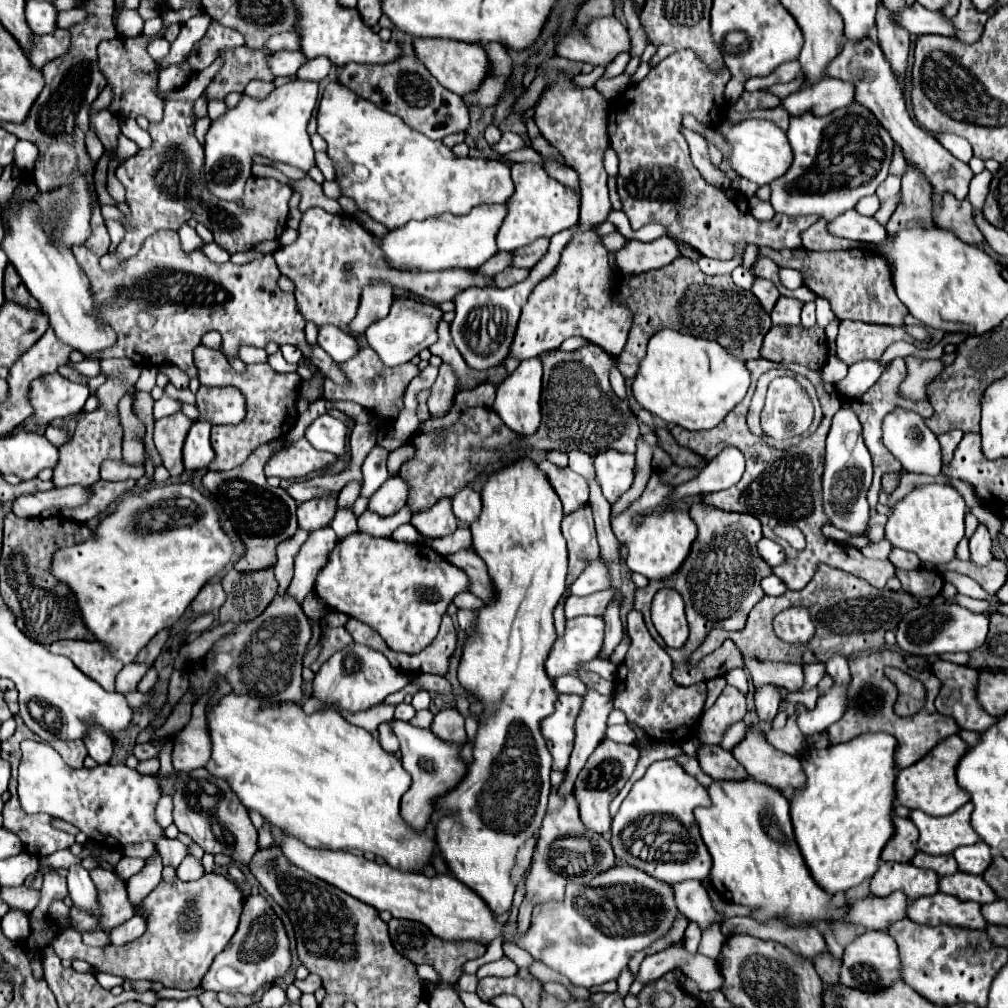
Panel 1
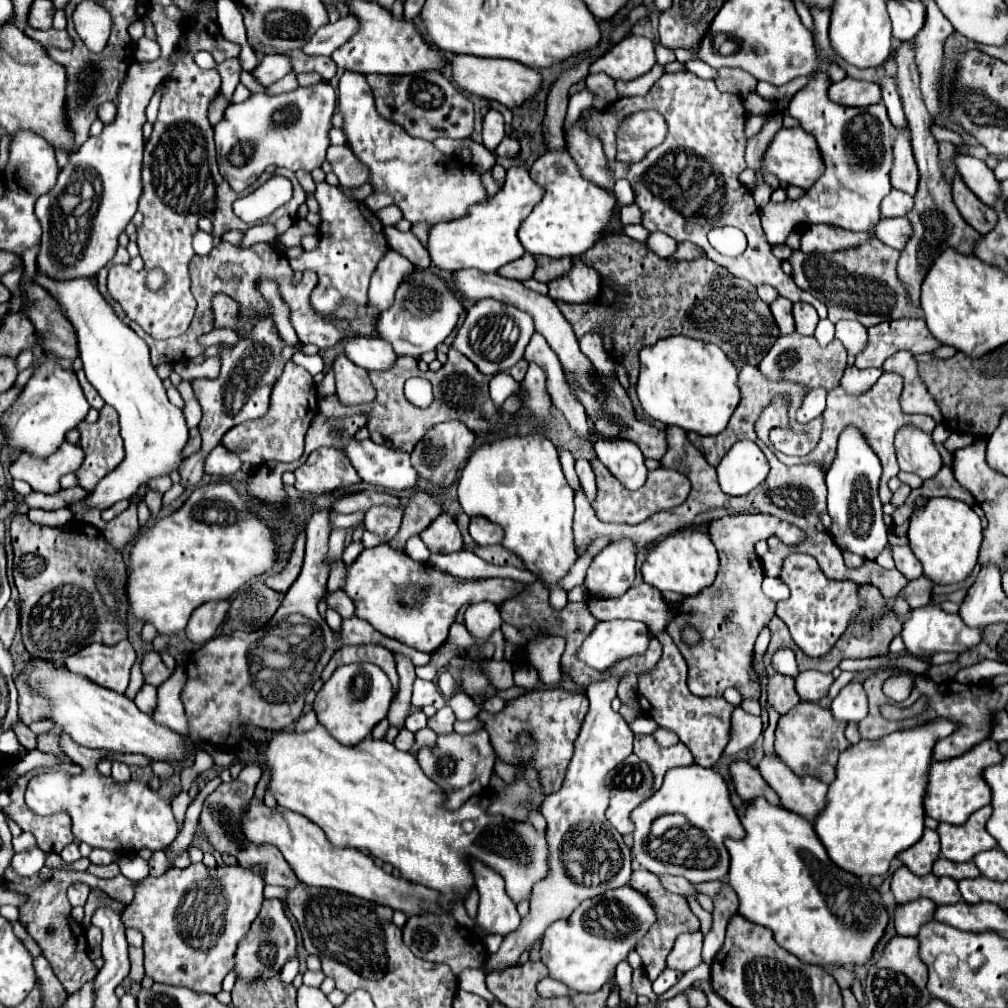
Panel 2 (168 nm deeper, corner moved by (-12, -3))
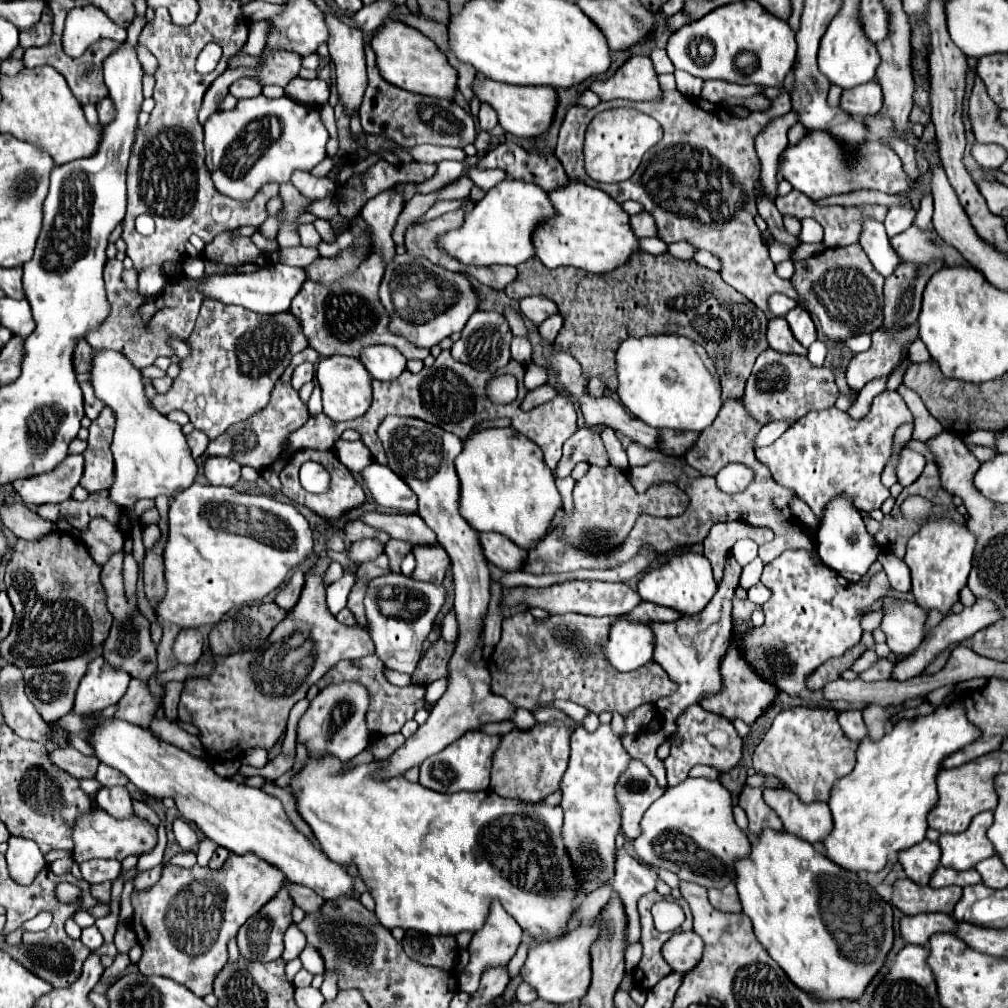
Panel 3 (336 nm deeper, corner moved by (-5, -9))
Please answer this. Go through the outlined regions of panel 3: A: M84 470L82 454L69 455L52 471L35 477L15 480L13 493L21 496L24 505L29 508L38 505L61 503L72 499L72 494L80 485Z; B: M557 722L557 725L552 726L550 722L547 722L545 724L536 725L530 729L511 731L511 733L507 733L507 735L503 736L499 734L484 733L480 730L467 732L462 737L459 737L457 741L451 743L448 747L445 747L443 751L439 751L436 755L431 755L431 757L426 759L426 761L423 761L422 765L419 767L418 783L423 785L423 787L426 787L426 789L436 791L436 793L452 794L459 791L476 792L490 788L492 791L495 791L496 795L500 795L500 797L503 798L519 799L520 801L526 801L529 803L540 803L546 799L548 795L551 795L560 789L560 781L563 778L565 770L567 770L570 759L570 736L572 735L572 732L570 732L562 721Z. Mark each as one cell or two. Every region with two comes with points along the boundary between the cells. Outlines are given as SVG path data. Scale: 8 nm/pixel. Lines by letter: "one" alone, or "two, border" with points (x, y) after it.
A: one
B: two, border (502, 736), (491, 758), (489, 772), (490, 787)

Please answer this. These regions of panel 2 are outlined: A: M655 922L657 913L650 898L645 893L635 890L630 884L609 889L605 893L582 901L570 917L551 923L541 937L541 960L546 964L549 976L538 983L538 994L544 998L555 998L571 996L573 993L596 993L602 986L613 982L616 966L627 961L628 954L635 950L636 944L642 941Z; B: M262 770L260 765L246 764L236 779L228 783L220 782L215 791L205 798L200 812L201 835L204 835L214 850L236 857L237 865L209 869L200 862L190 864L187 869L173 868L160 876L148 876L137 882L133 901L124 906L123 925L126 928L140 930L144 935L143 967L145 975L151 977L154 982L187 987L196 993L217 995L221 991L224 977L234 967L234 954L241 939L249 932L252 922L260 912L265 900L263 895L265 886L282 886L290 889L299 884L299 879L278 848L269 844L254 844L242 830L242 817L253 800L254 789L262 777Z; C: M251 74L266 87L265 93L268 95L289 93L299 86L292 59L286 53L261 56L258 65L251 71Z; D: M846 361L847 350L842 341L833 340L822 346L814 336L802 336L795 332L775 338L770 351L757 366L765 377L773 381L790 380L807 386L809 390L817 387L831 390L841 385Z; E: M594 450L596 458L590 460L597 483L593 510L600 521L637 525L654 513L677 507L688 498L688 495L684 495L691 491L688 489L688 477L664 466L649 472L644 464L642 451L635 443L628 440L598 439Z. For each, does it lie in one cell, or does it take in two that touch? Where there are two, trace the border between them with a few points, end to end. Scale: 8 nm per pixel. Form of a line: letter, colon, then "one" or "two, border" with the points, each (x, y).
A: two, border (549, 976), (561, 981), (574, 992)
B: two, border (238, 864), (246, 868), (254, 867), (267, 884)
C: two, border (293, 72), (288, 72), (278, 80), (265, 86)
D: one
E: two, border (596, 458), (623, 486), (630, 490), (635, 490), (643, 484), (648, 471)

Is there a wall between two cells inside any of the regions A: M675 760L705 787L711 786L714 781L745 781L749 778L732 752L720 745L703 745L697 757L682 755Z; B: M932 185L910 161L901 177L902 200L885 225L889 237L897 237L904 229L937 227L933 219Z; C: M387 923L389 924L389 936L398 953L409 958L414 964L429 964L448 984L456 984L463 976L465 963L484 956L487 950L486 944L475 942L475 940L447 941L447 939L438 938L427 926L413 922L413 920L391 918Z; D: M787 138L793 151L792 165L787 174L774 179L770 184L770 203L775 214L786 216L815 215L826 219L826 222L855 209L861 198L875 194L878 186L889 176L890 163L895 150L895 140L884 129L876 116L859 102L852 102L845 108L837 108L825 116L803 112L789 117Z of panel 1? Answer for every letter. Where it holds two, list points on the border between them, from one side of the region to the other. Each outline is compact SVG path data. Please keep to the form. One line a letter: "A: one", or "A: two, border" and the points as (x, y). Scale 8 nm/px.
A: two, border (697, 757), (696, 759), (701, 769), (715, 780)
B: one
C: one
D: one

